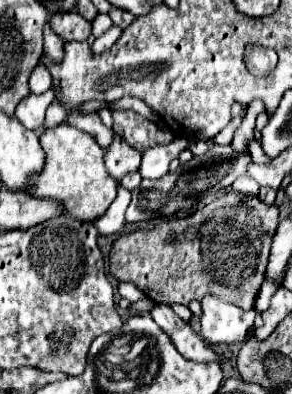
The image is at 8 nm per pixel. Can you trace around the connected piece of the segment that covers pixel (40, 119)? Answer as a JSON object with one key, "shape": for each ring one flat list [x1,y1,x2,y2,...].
{"shape":[[48,89,42,95,28,95,28,99,24,99,22,105,16,107,16,119,20,121,20,125,24,125,26,129,40,129,44,123,44,113,48,105,54,101,54,97,54,89]]}

